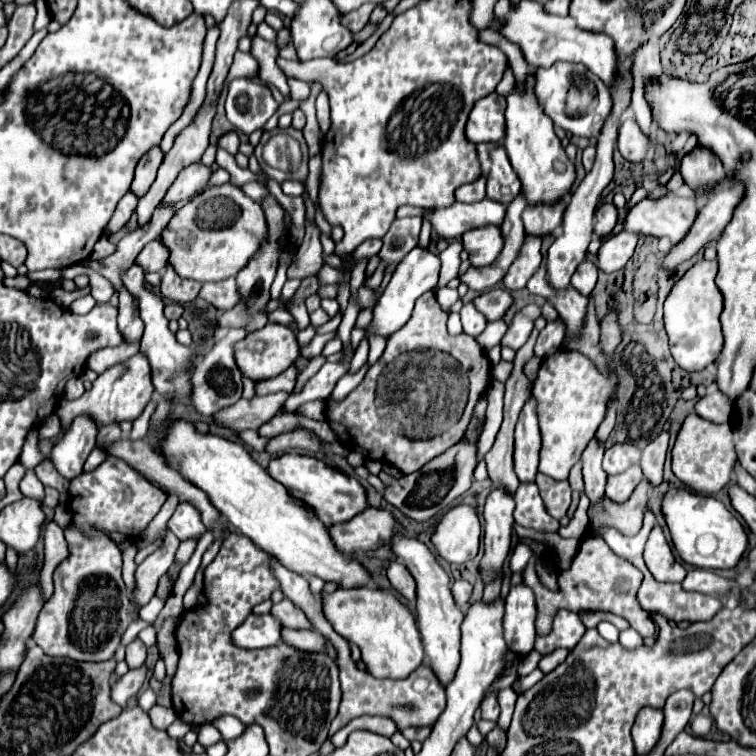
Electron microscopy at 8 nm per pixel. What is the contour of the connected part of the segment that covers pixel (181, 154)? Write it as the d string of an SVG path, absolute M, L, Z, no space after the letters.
M208 105L206 109L200 109L200 113L194 117L194 121L192 121L192 123L190 123L190 125L188 125L188 127L186 127L178 137L176 137L174 147L172 147L172 149L170 149L170 153L164 157L164 161L162 161L162 165L160 165L160 169L158 169L158 177L156 177L156 181L152 183L150 191L146 193L146 197L138 201L138 205L136 207L138 225L148 223L148 219L152 217L154 207L160 203L160 199L164 197L164 193L168 191L168 187L170 187L176 177L178 177L178 173L180 173L184 167L188 167L188 165L192 165L192 163L198 163L198 161L200 161L200 157L204 155L204 151L206 151L206 147L208 147L210 123L212 123L214 113L216 113L216 107L214 107L214 105Z

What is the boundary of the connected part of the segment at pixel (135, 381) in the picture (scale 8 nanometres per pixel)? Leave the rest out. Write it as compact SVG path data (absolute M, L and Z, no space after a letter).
M142 353L132 355L124 363L116 363L110 369L106 369L98 379L94 381L92 389L86 391L82 397L68 401L62 399L56 413L58 415L82 415L82 413L92 413L98 421L98 425L108 425L108 423L120 423L124 419L134 421L146 407L146 403L152 399L154 387L150 381L150 363Z

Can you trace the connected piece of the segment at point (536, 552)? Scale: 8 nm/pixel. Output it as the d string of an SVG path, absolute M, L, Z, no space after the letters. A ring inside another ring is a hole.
M600 537L584 539L582 545L580 545L584 549L578 549L578 555L574 557L572 567L568 571L558 571L556 573L558 591L548 591L548 587L544 587L540 583L540 577L536 572L536 561L544 558L547 554L545 544L540 543L540 541L534 541L534 539L518 539L518 541L532 549L532 557L530 557L528 565L522 571L522 583L526 587L530 587L534 591L534 595L536 595L536 605L538 605L536 607L536 611L538 611L538 615L536 615L536 631L538 631L538 635L548 635L550 633L552 619L560 609L568 609L568 611L574 611L574 613L578 613L578 611L608 611L608 613L620 615L626 621L630 621L632 627L642 637L654 635L654 631L656 631L654 629L654 621L650 619L650 615L646 611L642 611L636 605L636 591L640 587L642 573L630 561L626 561L626 559L618 557L616 553L612 553ZM590 547L596 547L596 549L590 549ZM630 605L632 605L632 609L630 609Z

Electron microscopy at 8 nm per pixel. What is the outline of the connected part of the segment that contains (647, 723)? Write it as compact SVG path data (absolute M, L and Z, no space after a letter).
M642 707L632 727L632 739L638 755L646 755L660 739L664 711L658 707Z

